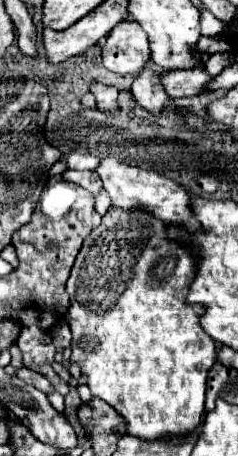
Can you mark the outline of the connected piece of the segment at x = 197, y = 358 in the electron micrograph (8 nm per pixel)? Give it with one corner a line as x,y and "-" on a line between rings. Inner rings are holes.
110,207
108,213
102,217
102,223
84,239
82,249
76,257
76,263
74,263
70,279
68,279
68,293
70,293
72,305
68,309
66,319
72,329
72,335
74,335
70,361
78,363
82,367
82,375
88,377
88,387
90,387
92,395
108,401
128,421
128,433
132,433
140,439
160,439
166,433
188,433
194,427
198,427
202,421
206,375
216,361
216,343
200,327
200,315
204,315
204,305
192,305
186,301
190,283
196,275
196,263
198,263
198,259
194,257
194,253
188,247
184,247
182,243
178,243
174,239
168,239
164,221
152,217
148,211
140,211
140,209
126,211
126,209

